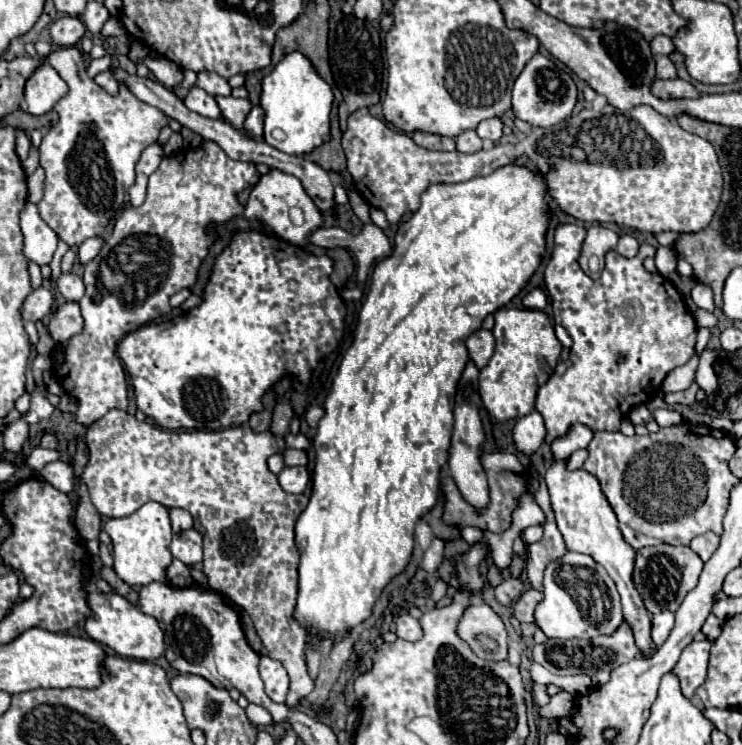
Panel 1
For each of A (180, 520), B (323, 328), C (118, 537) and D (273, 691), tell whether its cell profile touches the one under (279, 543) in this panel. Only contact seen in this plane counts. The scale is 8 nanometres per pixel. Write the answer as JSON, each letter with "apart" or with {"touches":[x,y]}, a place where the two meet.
{"A":{"touches":[187,510]},"B":{"touches":[193,428]},"C":{"touches":[140,507]},"D":{"touches":[285,670]}}

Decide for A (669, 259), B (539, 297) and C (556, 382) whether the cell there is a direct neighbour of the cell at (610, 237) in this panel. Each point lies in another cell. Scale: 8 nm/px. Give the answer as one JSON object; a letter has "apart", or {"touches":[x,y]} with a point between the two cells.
{"A":"apart","B":"apart","C":{"touches":[579,255]}}

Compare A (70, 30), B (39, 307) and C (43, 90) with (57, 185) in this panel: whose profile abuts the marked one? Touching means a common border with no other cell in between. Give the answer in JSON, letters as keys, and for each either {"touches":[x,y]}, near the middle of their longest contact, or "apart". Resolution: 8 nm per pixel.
{"A":{"touches":[64,46]},"B":"apart","C":{"touches":[61,78]}}

